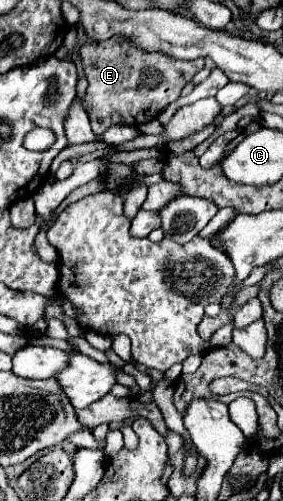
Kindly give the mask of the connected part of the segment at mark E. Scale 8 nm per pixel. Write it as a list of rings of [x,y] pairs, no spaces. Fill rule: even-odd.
[[[115,36],[105,42],[85,44],[81,50],[81,60],[85,76],[89,80],[87,96],[83,102],[91,106],[89,118],[95,134],[103,134],[115,124],[137,126],[155,118],[165,106],[175,102],[183,86],[205,66],[203,60],[175,60],[163,54],[149,54],[121,36]]]

